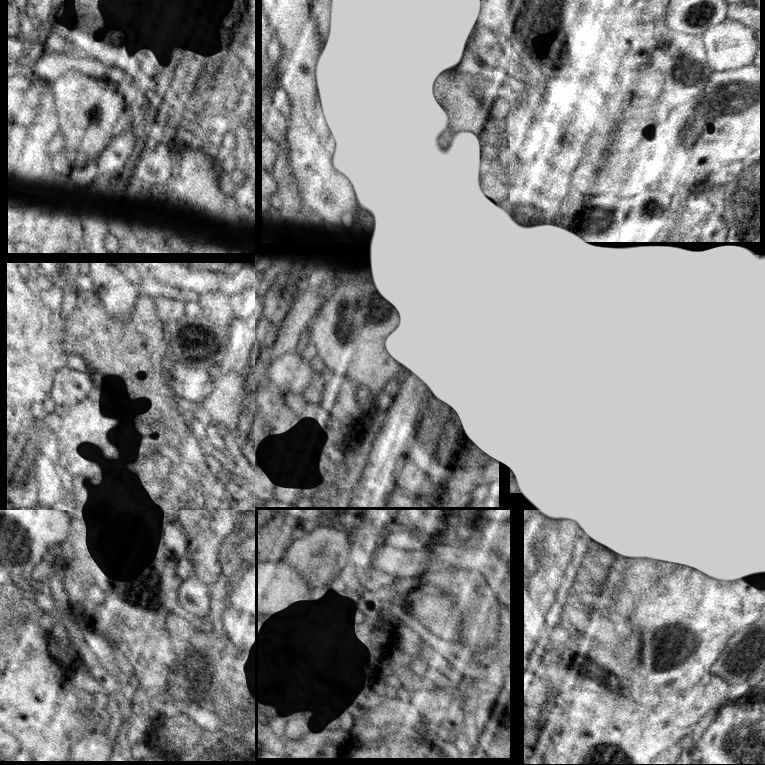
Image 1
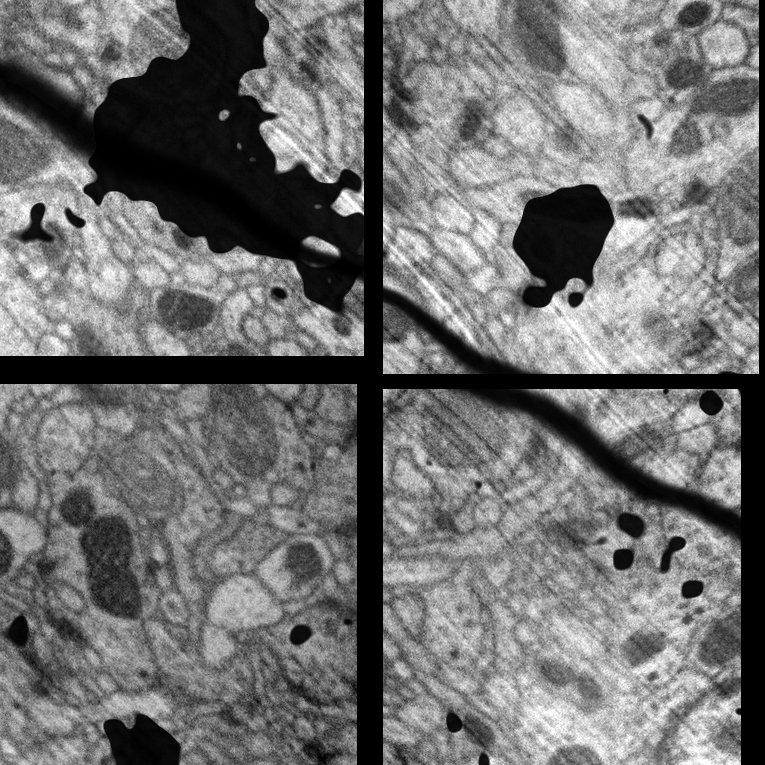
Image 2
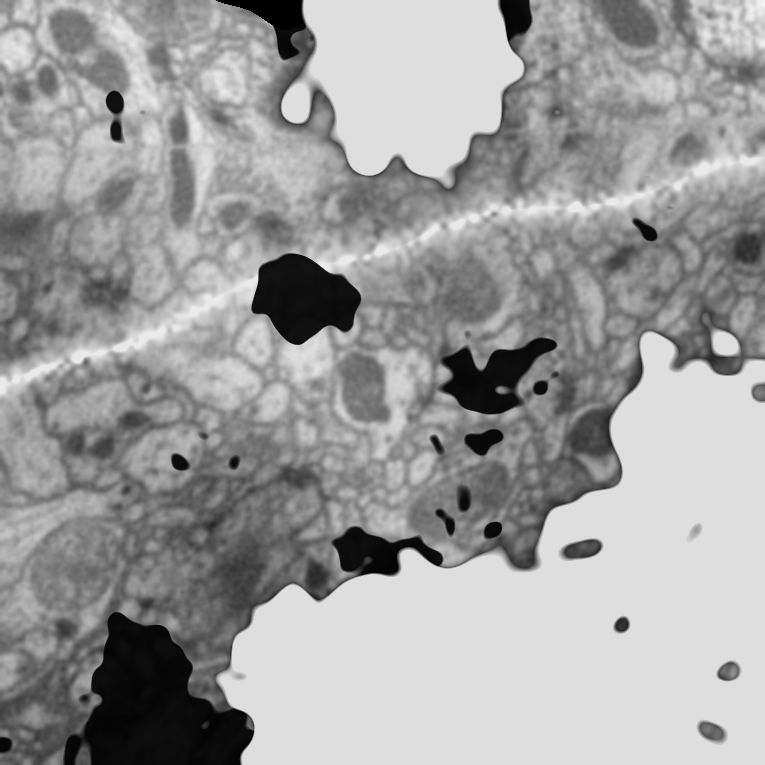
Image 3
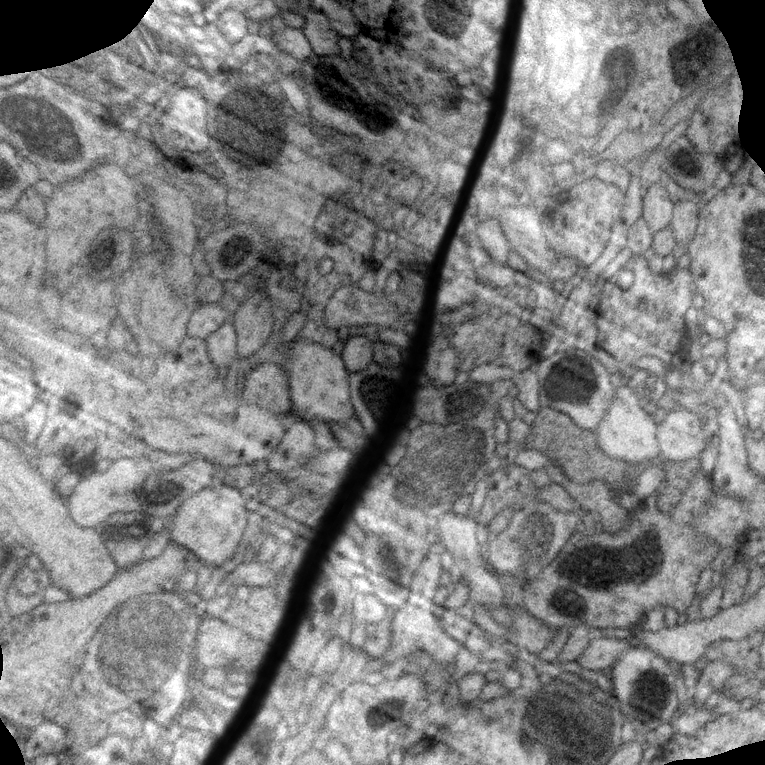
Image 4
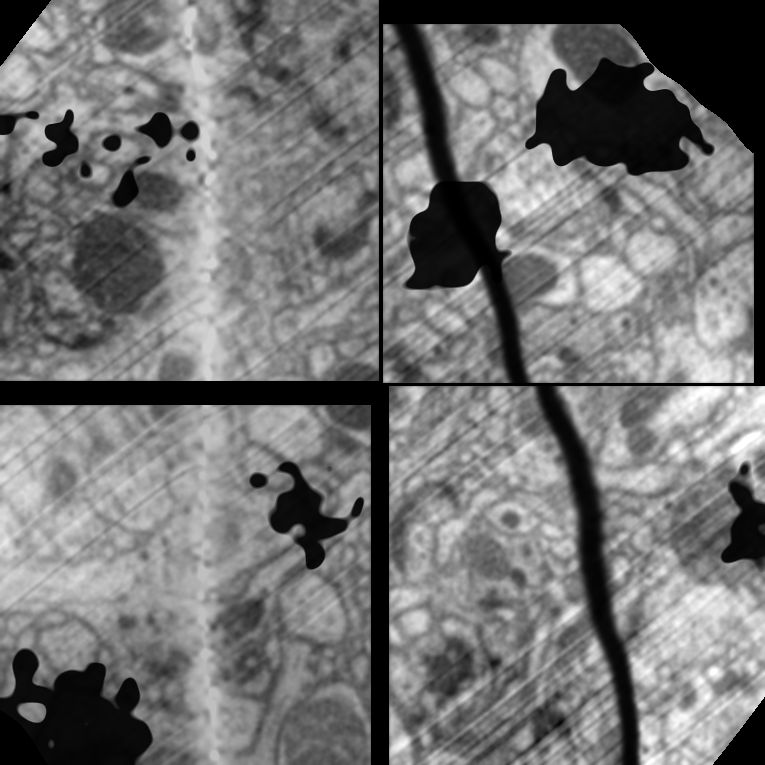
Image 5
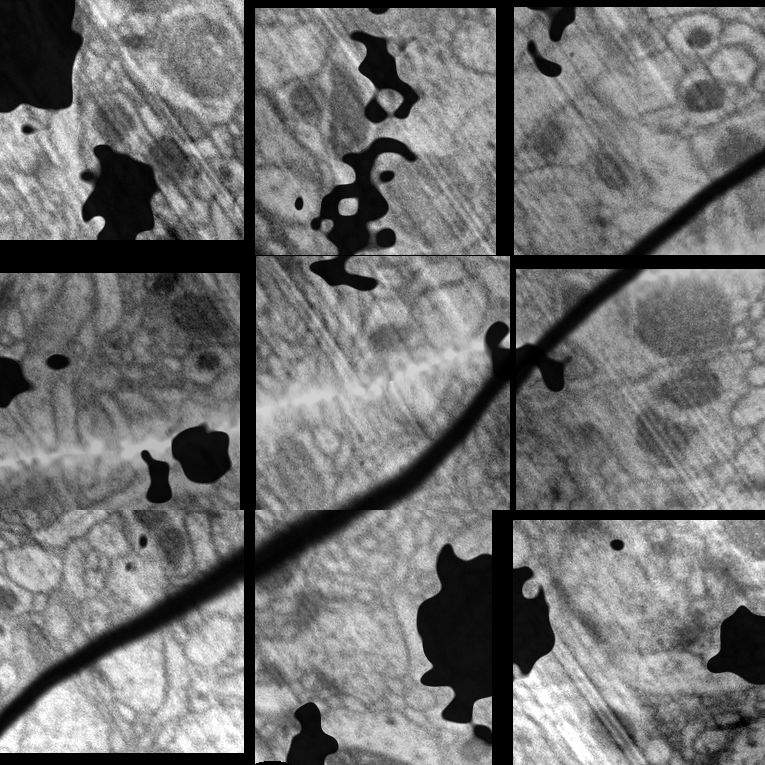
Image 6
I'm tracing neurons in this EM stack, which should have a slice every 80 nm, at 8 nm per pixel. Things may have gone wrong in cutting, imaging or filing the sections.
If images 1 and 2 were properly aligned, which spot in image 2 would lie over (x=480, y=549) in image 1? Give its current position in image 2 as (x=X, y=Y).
(x=463, y=554)

